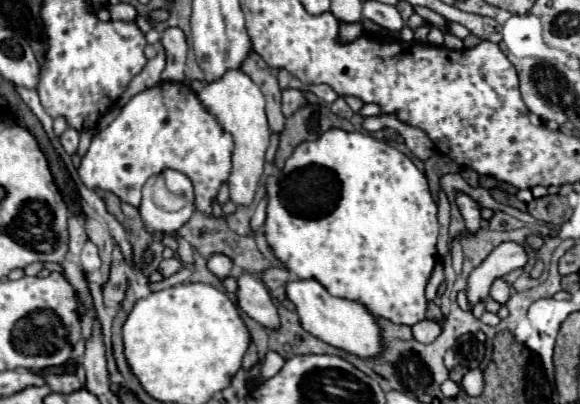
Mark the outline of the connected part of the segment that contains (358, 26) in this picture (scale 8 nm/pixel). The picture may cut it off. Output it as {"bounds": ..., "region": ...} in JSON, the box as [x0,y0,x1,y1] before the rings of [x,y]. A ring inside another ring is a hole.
{"bounds":[338,21,364,43],"region":[[[340,21],[340,35],[338,35],[338,41],[340,43],[352,43],[356,41],[358,37],[364,35],[364,27],[360,21],[354,21],[354,23],[346,23],[346,21]]]}

